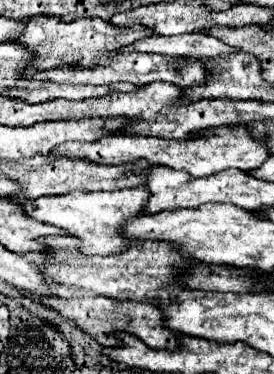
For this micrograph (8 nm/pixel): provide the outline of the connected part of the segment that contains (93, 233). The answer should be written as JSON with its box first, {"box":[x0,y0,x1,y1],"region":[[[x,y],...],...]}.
{"box":[20,187,148,255],"region":[[[134,187],[134,189],[114,189],[114,191],[98,191],[98,193],[84,193],[84,191],[72,191],[68,195],[58,195],[58,197],[38,197],[36,201],[24,201],[20,203],[20,209],[24,215],[56,225],[64,229],[68,235],[80,239],[80,251],[84,255],[112,255],[112,253],[122,253],[132,245],[128,239],[120,237],[118,225],[138,217],[140,207],[144,205],[144,199],[148,199],[148,189],[146,187]]]}

